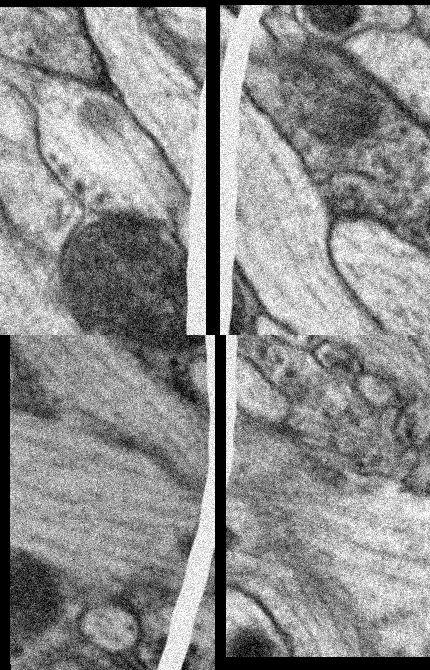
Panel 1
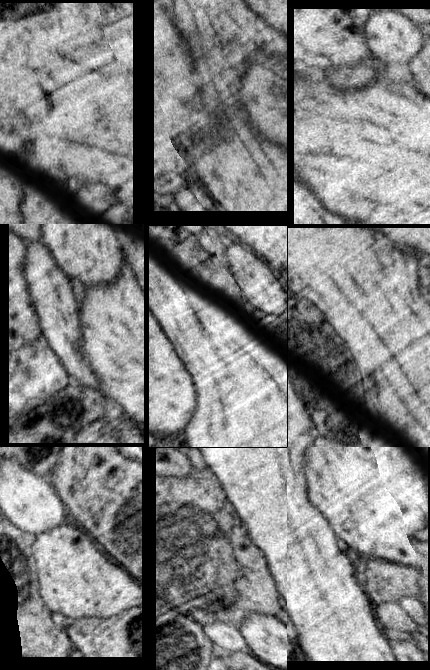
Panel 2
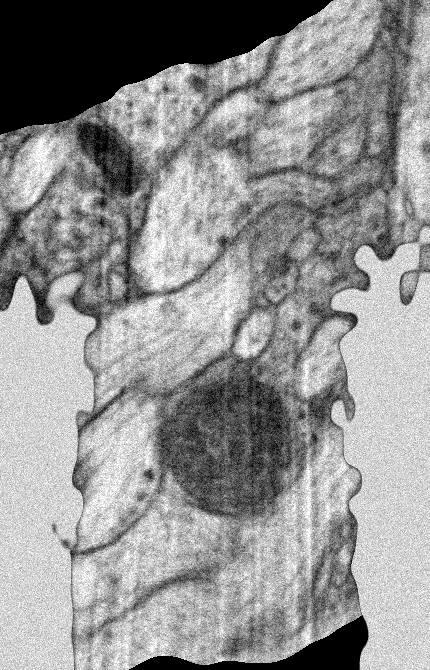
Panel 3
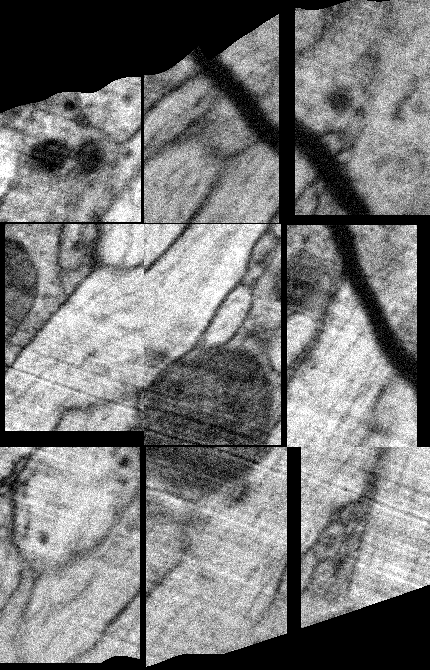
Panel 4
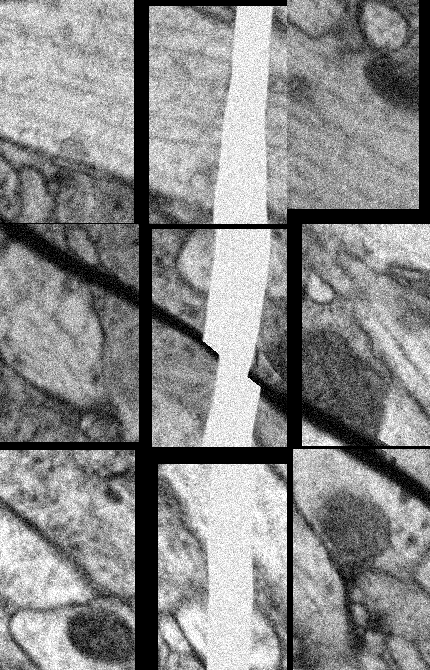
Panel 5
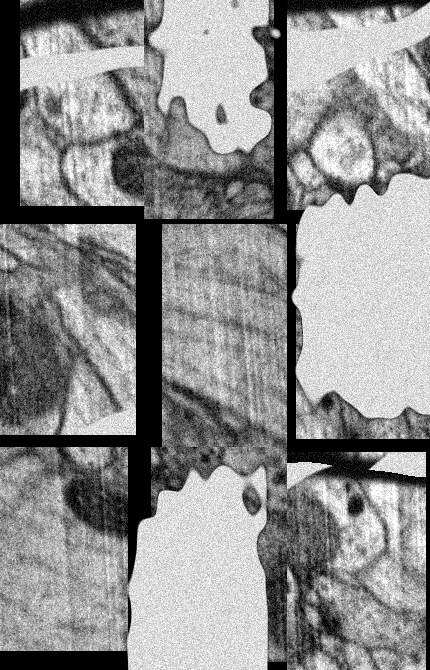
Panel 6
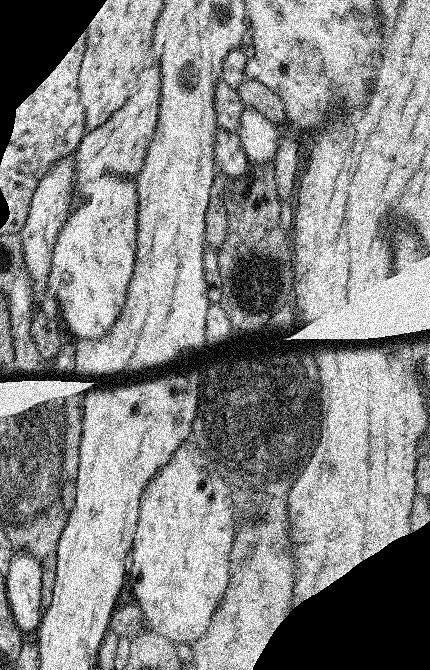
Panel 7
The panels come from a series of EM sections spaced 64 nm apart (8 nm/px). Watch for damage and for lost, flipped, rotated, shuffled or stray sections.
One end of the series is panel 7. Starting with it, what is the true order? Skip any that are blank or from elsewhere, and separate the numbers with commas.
7, 4, 2, 1, 3, 5, 6

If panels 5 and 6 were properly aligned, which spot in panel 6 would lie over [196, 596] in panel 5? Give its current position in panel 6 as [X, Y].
[333, 122]

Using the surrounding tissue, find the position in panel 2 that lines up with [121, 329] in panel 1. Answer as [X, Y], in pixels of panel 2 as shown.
[320, 346]

